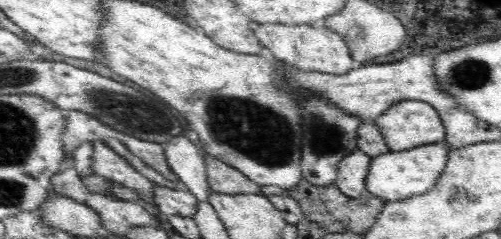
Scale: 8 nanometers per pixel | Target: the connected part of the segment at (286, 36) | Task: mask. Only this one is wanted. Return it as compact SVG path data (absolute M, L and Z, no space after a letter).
M259 24L254 34L264 48L270 49L276 59L299 69L336 76L342 76L353 69L351 67L353 59L346 41L323 24Z

